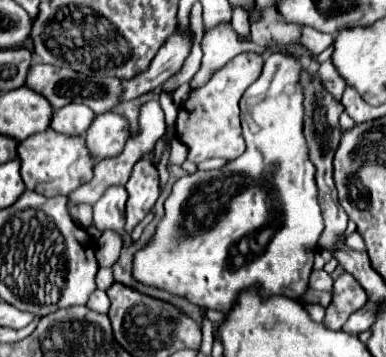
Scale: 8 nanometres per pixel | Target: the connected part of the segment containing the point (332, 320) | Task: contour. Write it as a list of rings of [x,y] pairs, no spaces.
[[[344,272],[334,282],[334,296],[326,310],[324,324],[330,326],[332,330],[340,330],[350,318],[350,314],[362,308],[366,302],[368,302],[368,294],[364,292],[364,288],[358,284],[358,280],[354,280],[354,276]]]

